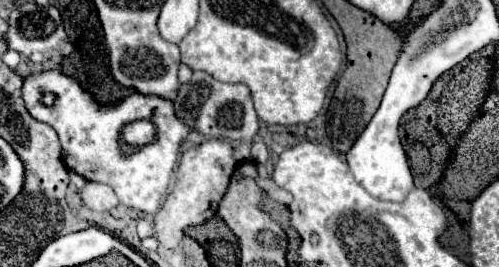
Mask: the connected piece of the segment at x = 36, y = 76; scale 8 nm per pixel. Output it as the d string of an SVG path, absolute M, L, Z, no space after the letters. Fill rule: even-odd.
M37 71L23 79L23 101L33 119L51 125L61 141L61 157L69 171L79 173L87 181L97 181L113 187L119 201L131 209L155 215L161 199L167 193L169 179L179 161L179 147L191 133L173 109L173 103L155 95L133 93L119 103L103 105L89 91L81 89L79 81L61 71ZM43 93L53 93L55 103L41 103ZM149 119L155 125L155 139L137 151L125 155L121 151L121 129L127 123Z

